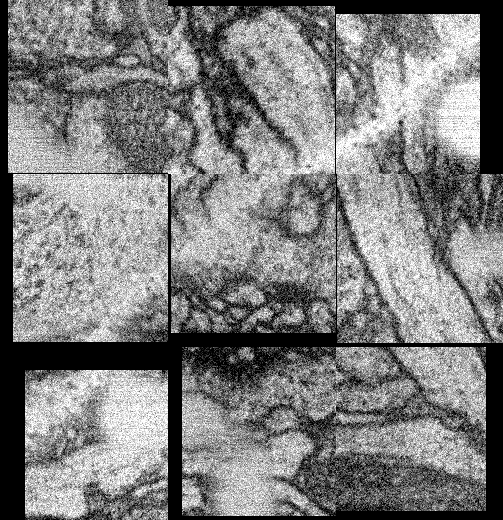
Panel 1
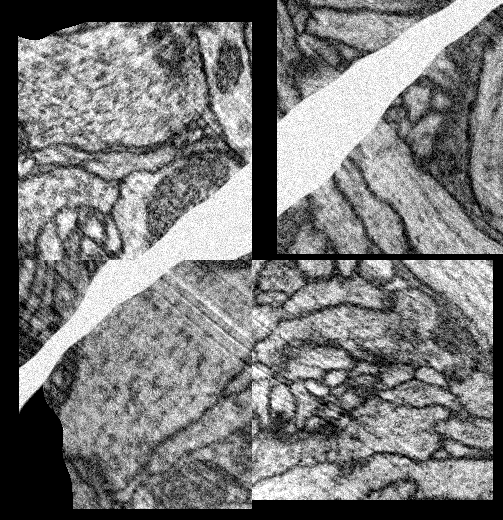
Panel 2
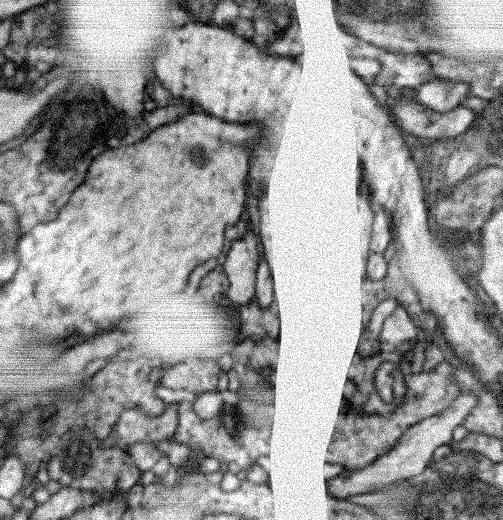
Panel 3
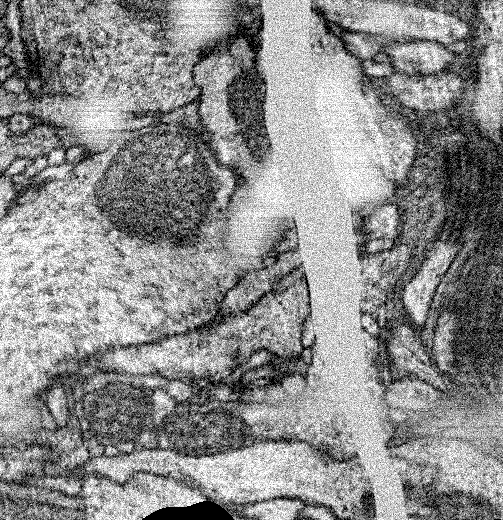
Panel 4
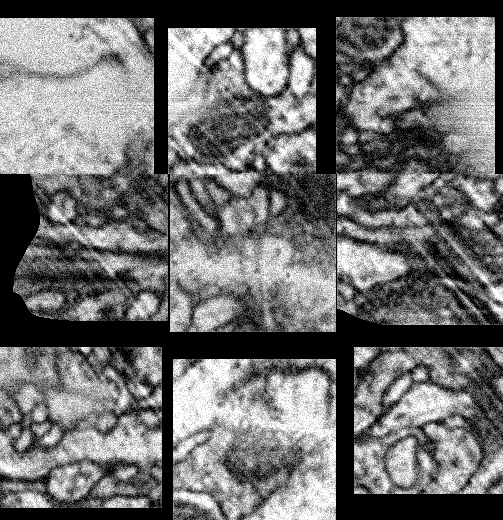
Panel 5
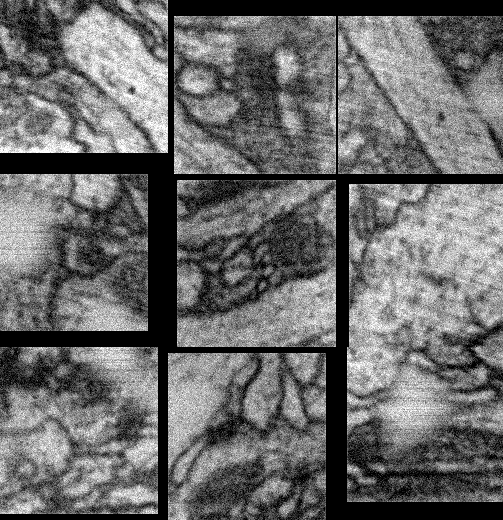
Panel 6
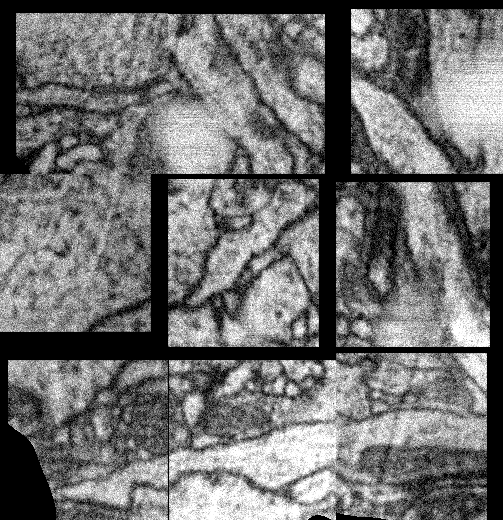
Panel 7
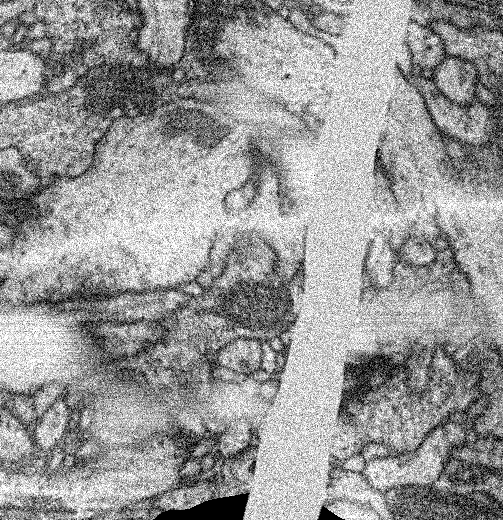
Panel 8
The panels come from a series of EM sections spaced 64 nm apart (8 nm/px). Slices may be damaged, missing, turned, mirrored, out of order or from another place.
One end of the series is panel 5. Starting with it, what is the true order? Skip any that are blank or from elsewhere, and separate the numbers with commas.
5, 3, 8, 6, 1, 2, 7, 4

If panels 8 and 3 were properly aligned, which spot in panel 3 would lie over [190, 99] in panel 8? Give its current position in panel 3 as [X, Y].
[166, 126]

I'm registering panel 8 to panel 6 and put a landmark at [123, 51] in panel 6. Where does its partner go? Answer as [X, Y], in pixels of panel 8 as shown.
[310, 68]

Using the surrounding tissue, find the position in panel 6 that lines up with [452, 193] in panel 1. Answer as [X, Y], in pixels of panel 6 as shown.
[478, 52]

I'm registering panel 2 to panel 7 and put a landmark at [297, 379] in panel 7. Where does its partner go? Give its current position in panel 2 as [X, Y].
[318, 412]

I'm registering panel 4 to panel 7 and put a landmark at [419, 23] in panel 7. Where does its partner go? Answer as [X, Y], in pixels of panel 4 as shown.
[500, 59]

